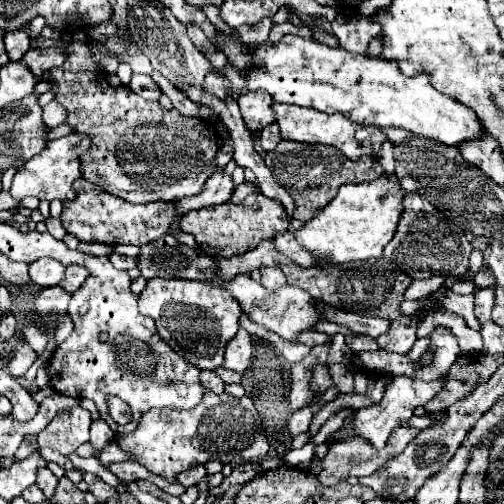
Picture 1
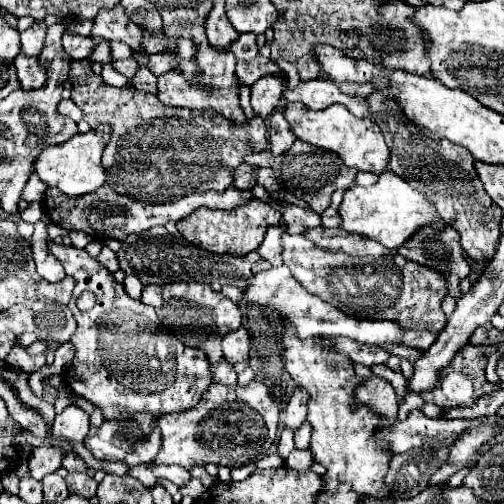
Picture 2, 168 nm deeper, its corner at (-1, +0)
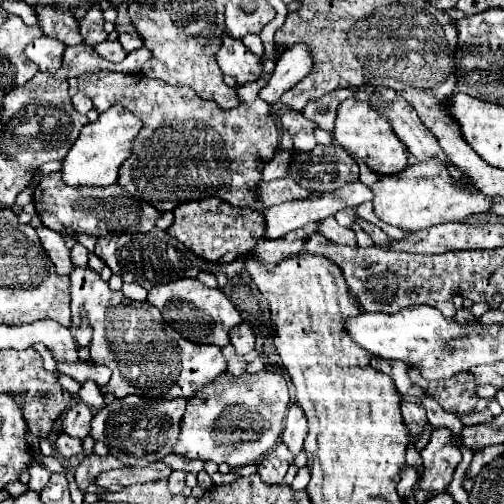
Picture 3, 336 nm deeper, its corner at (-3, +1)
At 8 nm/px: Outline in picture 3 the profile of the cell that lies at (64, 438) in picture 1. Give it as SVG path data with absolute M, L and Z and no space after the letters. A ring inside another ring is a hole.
M77 403L63 413L61 427L67 435L77 437L77 439L85 439L91 429L91 419L93 419L91 409L85 403Z

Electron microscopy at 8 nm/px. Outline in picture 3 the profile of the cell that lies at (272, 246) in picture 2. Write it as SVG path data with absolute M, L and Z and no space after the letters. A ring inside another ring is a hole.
M359 181L357 183L349 183L341 189L335 189L335 191L329 191L329 193L323 193L319 195L317 199L309 199L309 201L293 201L293 203L281 203L281 205L273 205L265 211L265 221L267 221L267 229L265 229L265 239L267 241L277 241L277 239L283 239L289 231L293 229L301 229L309 223L315 223L319 219L325 219L325 217L331 217L335 211L339 209L345 209L345 207L355 207L357 203L363 203L363 201L371 201L371 191L369 187L361 185Z

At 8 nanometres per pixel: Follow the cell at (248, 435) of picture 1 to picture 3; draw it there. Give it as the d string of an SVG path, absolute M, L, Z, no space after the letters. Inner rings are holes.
M259 371L255 375L243 373L241 377L223 373L189 399L183 415L183 429L173 453L187 459L227 463L231 469L255 463L279 443L289 403L289 387L279 373Z

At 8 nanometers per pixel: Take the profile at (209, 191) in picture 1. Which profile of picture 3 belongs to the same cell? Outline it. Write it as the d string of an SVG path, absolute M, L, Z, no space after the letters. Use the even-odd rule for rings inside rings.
M295 149L277 151L275 157L271 161L267 161L267 165L263 167L263 181L273 181L273 179L279 179L279 177L285 177L293 153L295 153Z

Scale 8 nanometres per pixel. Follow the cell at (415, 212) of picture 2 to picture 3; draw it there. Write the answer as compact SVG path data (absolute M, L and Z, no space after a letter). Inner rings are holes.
M437 159L407 165L407 169L403 169L401 173L385 175L371 185L373 213L387 225L399 227L401 231L419 231L439 223L459 223L469 215L489 211L491 201L483 193L463 193L457 189L457 185L463 185L467 181L473 183L465 177L453 177L447 167Z

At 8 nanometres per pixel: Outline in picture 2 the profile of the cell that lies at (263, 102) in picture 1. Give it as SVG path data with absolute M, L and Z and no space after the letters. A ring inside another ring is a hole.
M287 72L279 74L265 74L251 86L251 106L255 114L261 114L261 118L269 118L277 106L281 104L283 90L287 86Z

